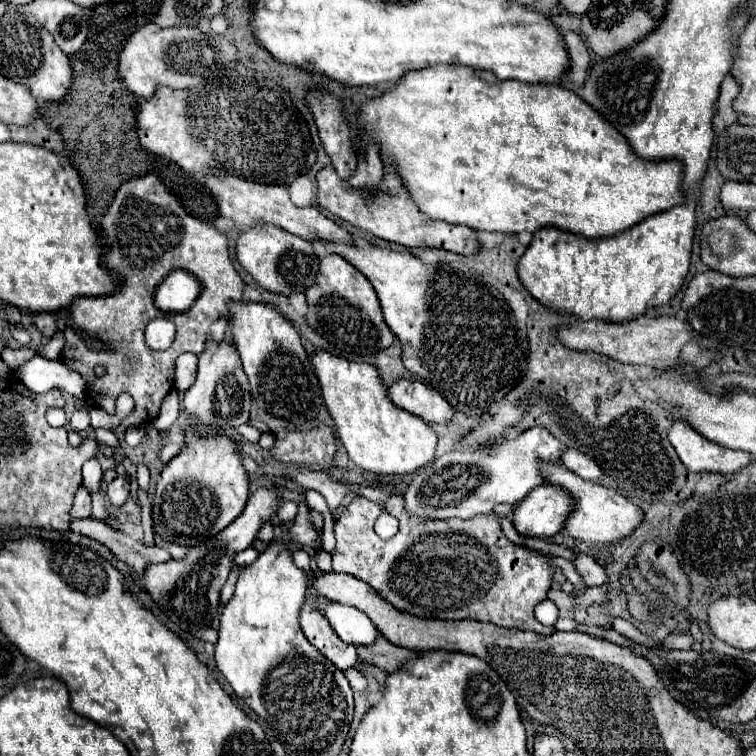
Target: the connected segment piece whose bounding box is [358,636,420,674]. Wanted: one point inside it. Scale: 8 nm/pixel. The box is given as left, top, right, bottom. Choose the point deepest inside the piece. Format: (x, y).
(385, 655)

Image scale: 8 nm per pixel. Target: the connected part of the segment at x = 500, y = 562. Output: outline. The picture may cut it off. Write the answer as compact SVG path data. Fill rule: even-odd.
M356 496L354 502L336 520L334 534L338 540L336 552L332 554L334 572L350 574L366 584L372 584L372 588L384 600L388 600L390 604L394 604L394 608L402 612L410 612L420 618L438 618L438 620L478 620L478 622L496 624L500 628L530 630L546 636L554 632L554 628L540 624L534 616L534 606L542 602L546 598L546 592L550 590L554 578L554 566L550 564L550 558L546 558L544 554L530 552L524 546L510 542L502 532L498 516L478 514L468 520L460 520L460 518L432 520L432 518L420 518L406 512L406 504L402 496L388 498L384 508L370 502L368 498ZM382 510L390 512L400 522L400 530L390 540L382 540L374 532L374 522ZM438 536L440 538L460 536L462 540L438 540Z

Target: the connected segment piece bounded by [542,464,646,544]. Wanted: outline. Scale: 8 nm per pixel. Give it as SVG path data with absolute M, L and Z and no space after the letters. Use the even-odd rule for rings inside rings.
M542 464L542 474L544 474L546 482L564 488L576 500L576 508L574 508L574 512L568 516L568 520L564 524L564 530L572 538L586 540L586 542L596 542L596 544L620 544L646 518L644 512L634 502L624 498L622 494L618 494L618 492L614 492L614 490L602 486L602 484L582 480L578 474L570 472L562 464Z

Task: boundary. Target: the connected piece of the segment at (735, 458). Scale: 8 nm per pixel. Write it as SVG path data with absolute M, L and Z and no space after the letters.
M676 420L670 426L668 438L676 448L682 464L692 472L720 472L728 476L746 468L752 460L748 452L726 450L724 446L700 436L684 420Z

